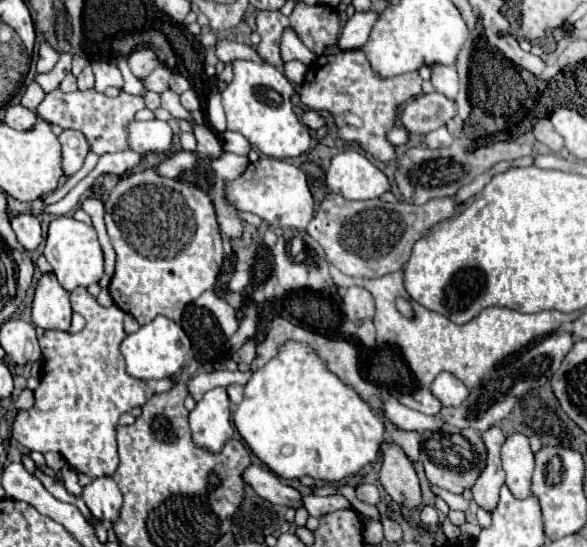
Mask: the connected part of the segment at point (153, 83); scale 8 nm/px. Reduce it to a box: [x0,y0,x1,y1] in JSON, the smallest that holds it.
[143,65,171,93]

